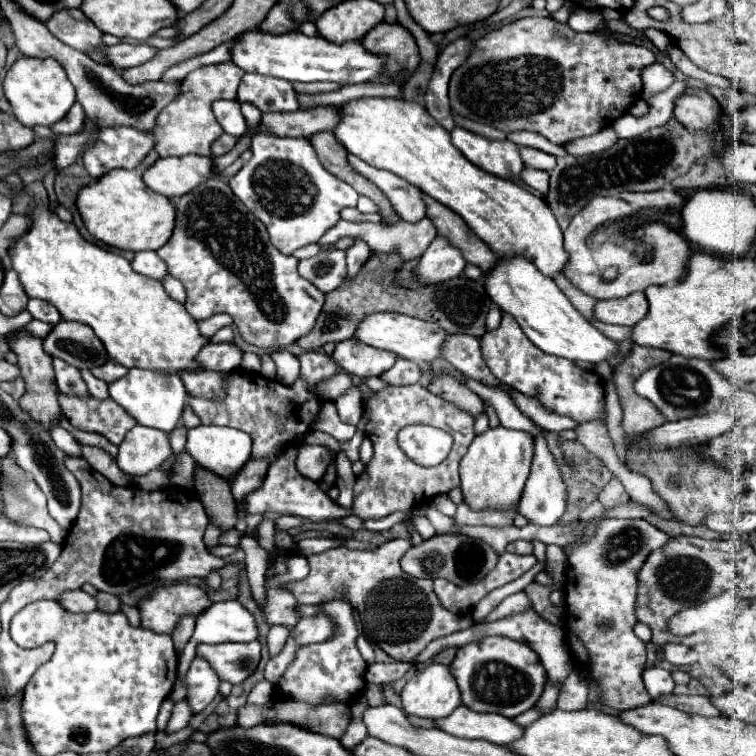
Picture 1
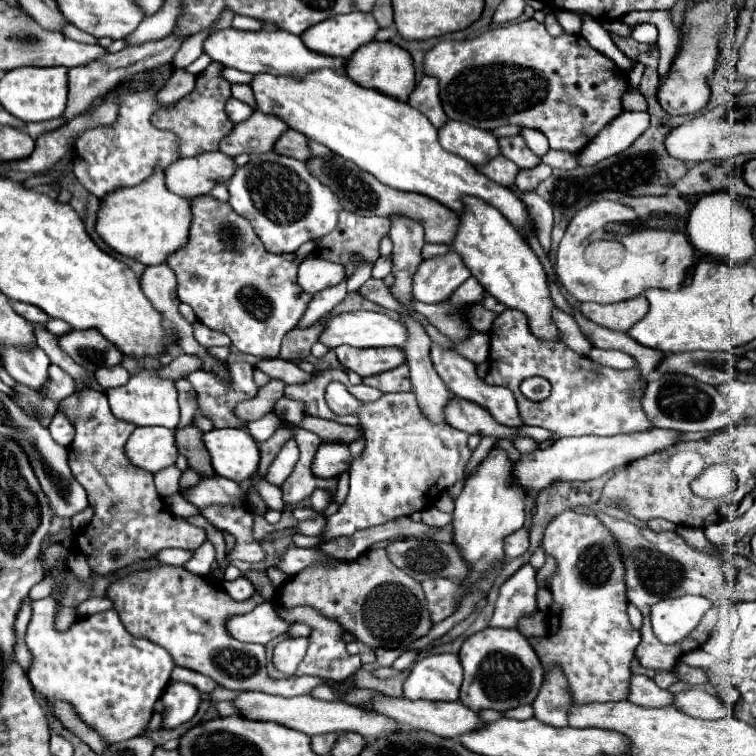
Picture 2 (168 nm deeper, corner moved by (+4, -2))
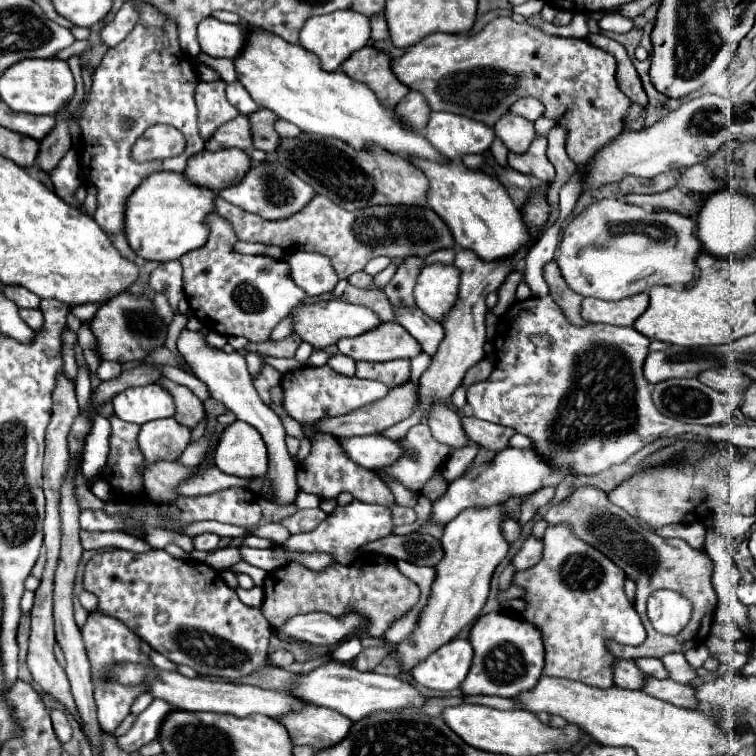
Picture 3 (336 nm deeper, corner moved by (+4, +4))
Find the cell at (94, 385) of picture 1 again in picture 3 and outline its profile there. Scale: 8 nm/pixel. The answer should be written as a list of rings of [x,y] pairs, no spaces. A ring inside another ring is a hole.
[[[20,308],[20,318],[32,328],[32,330],[40,330],[44,324],[42,312],[40,310],[32,310],[32,308]]]

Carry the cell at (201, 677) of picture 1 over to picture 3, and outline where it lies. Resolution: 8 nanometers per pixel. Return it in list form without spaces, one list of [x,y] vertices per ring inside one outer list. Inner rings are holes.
[[[154,700],[138,718],[136,722],[132,724],[132,728],[116,738],[118,742],[118,748],[126,750],[126,752],[136,752],[140,750],[144,744],[152,742],[156,736],[158,736],[158,730],[160,730],[160,724],[162,720],[166,718],[166,714],[172,712],[172,706],[168,706],[164,700]]]

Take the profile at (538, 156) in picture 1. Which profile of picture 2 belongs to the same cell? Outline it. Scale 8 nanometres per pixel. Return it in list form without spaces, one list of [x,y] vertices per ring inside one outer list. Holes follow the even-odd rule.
[[[512,136],[512,138],[500,138],[500,148],[506,158],[516,162],[520,168],[532,168],[538,166],[542,160],[526,146],[522,136]]]

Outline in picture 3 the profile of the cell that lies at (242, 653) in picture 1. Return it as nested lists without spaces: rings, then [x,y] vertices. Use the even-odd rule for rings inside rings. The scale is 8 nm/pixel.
[[[114,548],[112,552],[98,552],[86,562],[82,586],[98,598],[96,612],[118,618],[134,630],[136,636],[148,642],[152,650],[164,654],[174,664],[188,664],[198,674],[216,674],[226,678],[240,678],[266,666],[272,626],[262,616],[260,608],[248,608],[242,604],[238,594],[224,584],[222,576],[204,562],[194,562],[190,558],[180,560],[164,550],[136,554]]]

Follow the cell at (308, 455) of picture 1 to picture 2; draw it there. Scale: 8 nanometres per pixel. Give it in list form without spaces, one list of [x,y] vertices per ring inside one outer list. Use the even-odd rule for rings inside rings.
[[[322,444],[316,452],[316,458],[312,462],[312,472],[318,478],[332,478],[348,470],[352,464],[352,456],[348,452],[348,446],[344,444]]]

